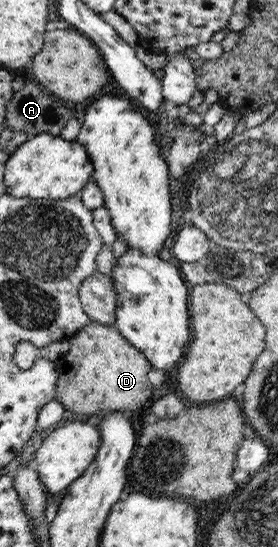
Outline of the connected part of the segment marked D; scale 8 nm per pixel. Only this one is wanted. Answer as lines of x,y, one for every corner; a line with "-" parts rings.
90,322
87,326
80,328
69,341
70,349
56,362
59,378
56,383
55,397
66,410
73,414
87,414
87,416
100,412
128,413
141,408
151,398
153,388
147,378
151,364
147,362
148,358
120,332
120,329
113,325

